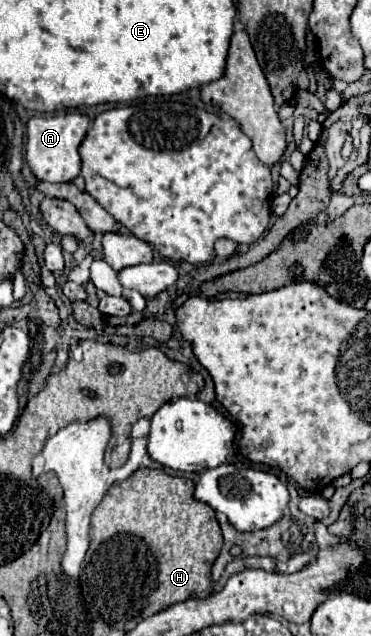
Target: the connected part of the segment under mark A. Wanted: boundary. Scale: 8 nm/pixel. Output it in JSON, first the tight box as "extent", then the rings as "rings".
{"extent":[26,112,90,183],"rings":[[[60,112],[50,116],[35,116],[28,119],[26,131],[28,131],[28,141],[26,141],[26,163],[32,169],[32,173],[40,181],[50,181],[50,183],[62,183],[62,181],[72,181],[74,177],[80,175],[80,155],[78,147],[90,127],[88,116],[78,112]]]}

